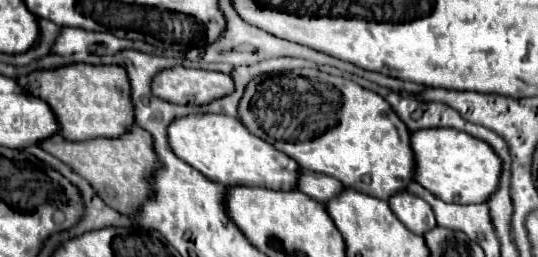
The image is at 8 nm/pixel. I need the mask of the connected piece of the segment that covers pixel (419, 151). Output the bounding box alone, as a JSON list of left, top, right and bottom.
[412,128,502,204]

